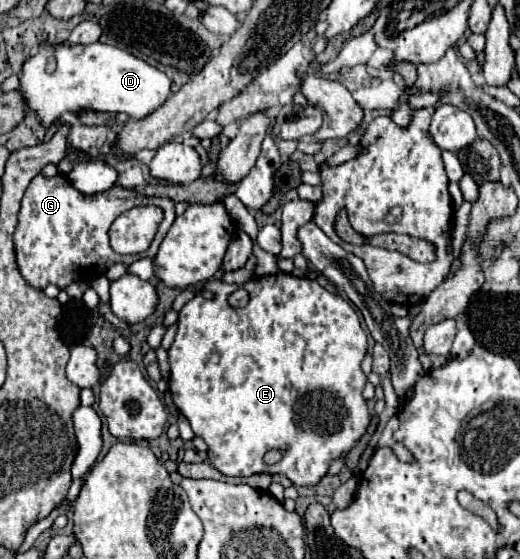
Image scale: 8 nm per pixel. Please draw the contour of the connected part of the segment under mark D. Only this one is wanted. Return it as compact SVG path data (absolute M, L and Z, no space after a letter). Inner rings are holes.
M92 43L92 45L42 45L40 53L32 63L24 63L20 75L20 91L30 109L40 115L42 125L52 125L60 121L62 113L78 113L80 109L126 113L130 117L142 119L156 111L168 97L170 85L166 73L148 65L146 61L118 49L114 45ZM54 57L58 67L54 73L46 73L46 61Z

